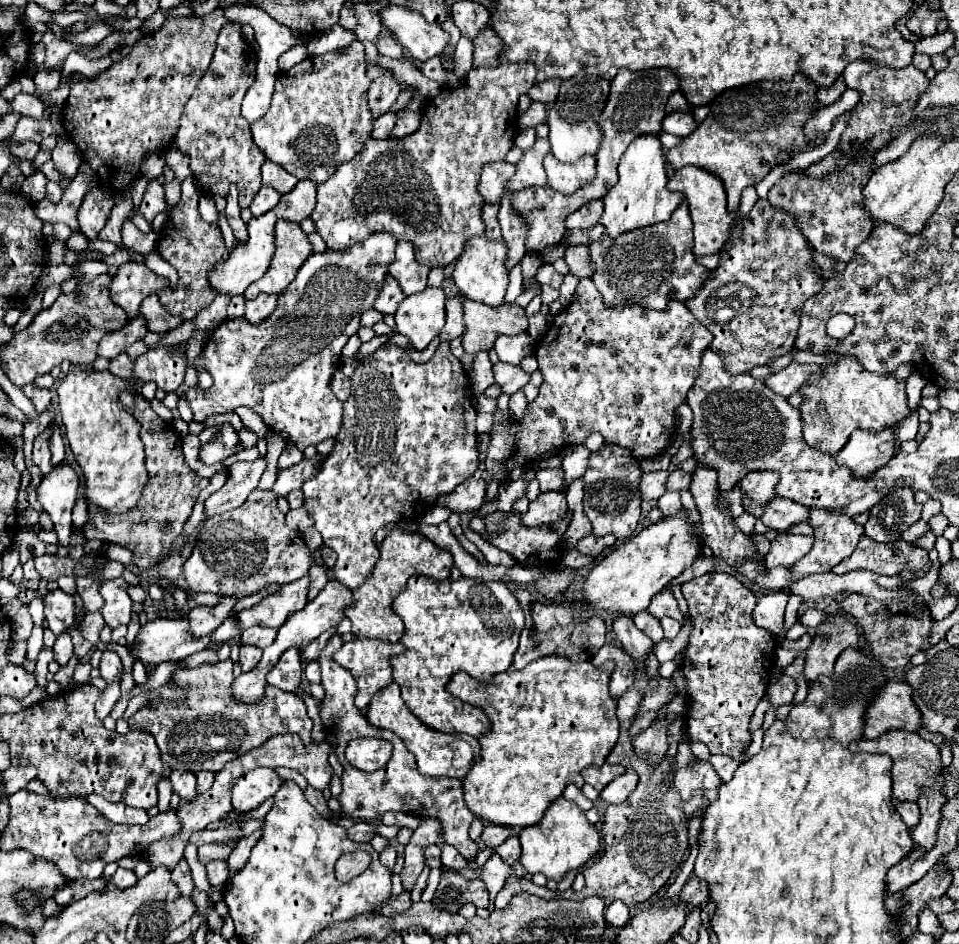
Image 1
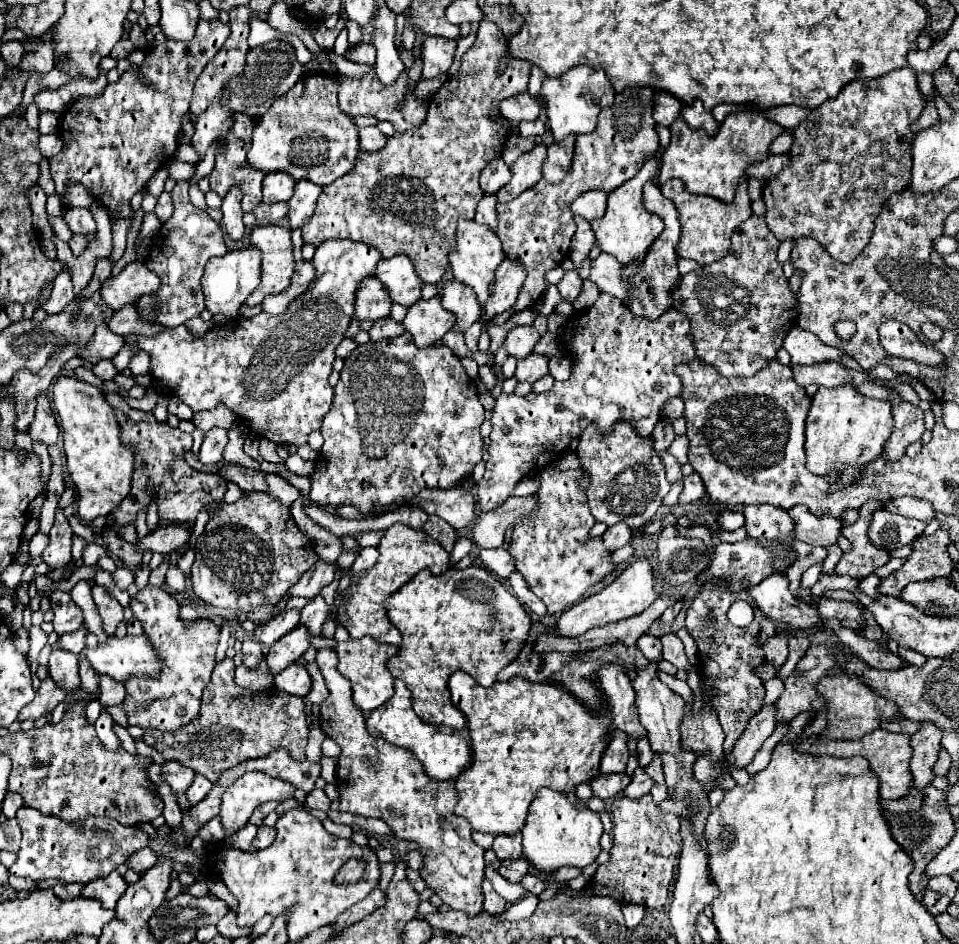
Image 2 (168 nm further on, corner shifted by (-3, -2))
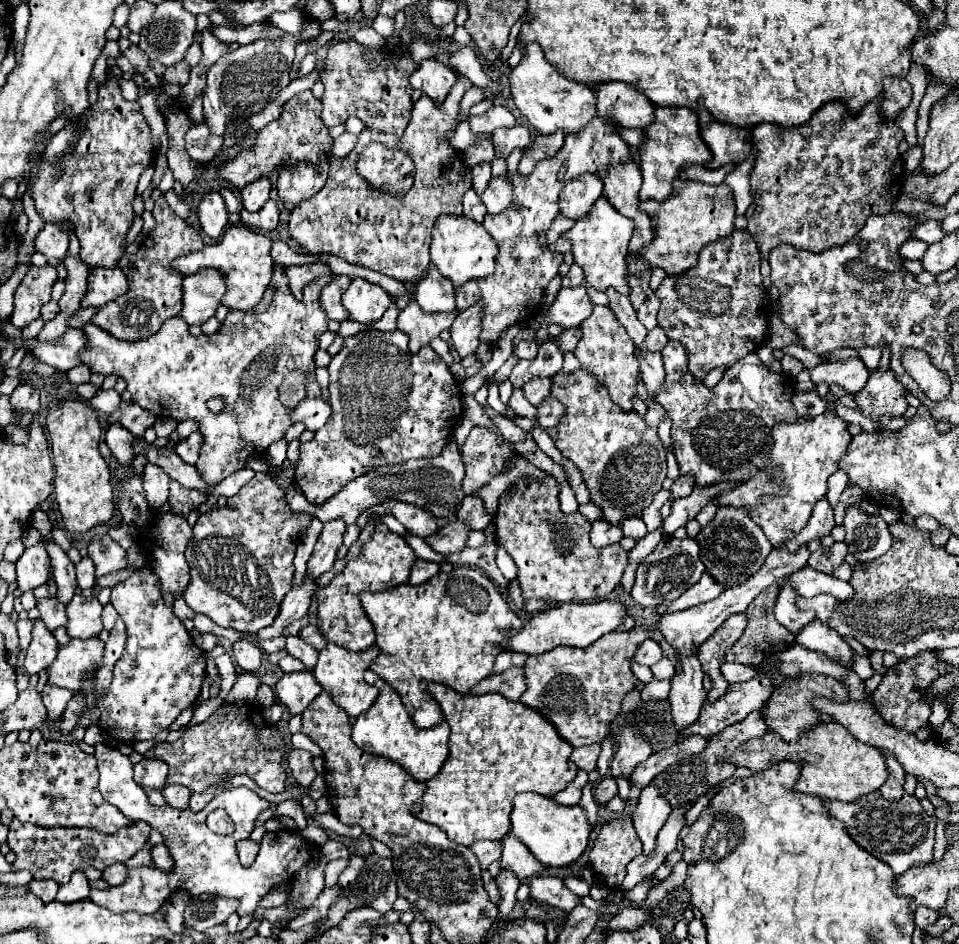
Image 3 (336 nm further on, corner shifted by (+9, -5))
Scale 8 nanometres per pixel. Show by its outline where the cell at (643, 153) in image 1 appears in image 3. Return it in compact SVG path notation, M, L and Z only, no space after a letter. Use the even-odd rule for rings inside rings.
M601 196L591 210L591 214L585 220L577 220L575 226L565 232L563 236L571 240L573 256L579 266L585 270L585 280L593 284L597 290L607 290L613 286L617 292L627 294L629 286L625 282L627 276L627 266L625 266L625 254L627 254L627 244L633 234L633 220L627 216L621 216L613 206L609 206L609 200Z

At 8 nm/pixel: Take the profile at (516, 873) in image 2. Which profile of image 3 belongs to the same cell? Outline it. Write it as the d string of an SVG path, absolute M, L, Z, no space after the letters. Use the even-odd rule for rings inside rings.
M501 870L501 874L495 876L493 880L495 880L495 884L499 888L499 894L501 894L499 912L501 914L511 914L513 912L513 906L517 904L515 892L517 892L517 888L519 888L521 882L517 880L517 876L513 876L513 872L505 872L505 870Z

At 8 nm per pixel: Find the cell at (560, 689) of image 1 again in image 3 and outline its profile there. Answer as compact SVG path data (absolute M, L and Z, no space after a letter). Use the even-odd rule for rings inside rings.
M431 682L427 690L441 706L451 728L451 752L441 772L427 782L427 792L423 798L413 804L413 814L429 824L439 826L451 840L463 846L469 846L475 840L501 840L511 828L509 814L517 794L537 792L553 798L577 776L579 768L569 760L573 746L557 732L557 728L553 728L553 724L549 724L549 720L545 720L545 716L541 716L541 712L533 712L531 708L525 708L525 704L505 700L505 696L497 694L459 694L453 692L453 688L437 682Z

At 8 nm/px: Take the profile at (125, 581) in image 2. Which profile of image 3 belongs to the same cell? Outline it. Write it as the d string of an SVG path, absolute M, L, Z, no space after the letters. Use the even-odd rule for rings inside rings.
M85 556L81 562L75 564L77 570L77 582L79 588L93 588L95 586L95 568L93 568L93 560L89 560L89 556Z

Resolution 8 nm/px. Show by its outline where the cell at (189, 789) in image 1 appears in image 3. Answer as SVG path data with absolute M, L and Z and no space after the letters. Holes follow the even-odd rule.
M143 758L141 762L135 764L135 782L141 784L143 788L153 788L153 790L163 790L165 780L167 780L169 768L161 760L151 760Z

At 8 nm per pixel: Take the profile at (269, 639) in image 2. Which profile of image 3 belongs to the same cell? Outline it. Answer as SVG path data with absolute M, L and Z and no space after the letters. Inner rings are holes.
M309 578L303 582L301 588L287 592L285 600L281 602L281 612L277 614L277 620L273 620L271 626L257 632L257 636L261 640L271 640L275 636L281 636L289 624L293 624L307 612L313 592L315 592L315 580L309 580Z

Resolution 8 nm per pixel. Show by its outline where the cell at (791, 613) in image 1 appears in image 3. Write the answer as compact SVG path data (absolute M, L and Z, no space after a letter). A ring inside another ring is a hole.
M823 498L823 500L817 502L815 512L813 512L813 516L809 518L807 526L805 526L801 532L797 532L797 536L789 538L789 540L785 542L785 548L787 548L789 552L797 552L797 548L807 546L807 542L819 540L819 538L823 538L823 536L829 536L833 528L835 528L833 510L831 510L827 498Z

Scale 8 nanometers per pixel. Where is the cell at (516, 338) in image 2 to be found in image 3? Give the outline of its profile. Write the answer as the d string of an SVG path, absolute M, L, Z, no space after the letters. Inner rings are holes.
M521 340L521 342L513 348L513 356L531 360L531 358L537 356L537 348L539 348L539 346L535 344L535 340Z

